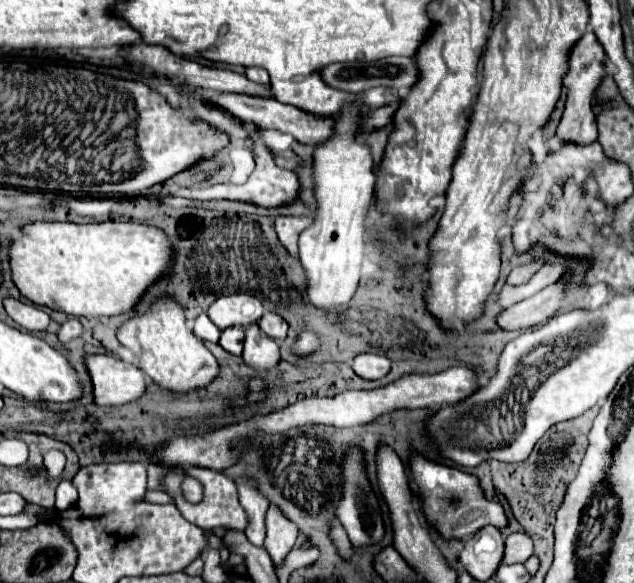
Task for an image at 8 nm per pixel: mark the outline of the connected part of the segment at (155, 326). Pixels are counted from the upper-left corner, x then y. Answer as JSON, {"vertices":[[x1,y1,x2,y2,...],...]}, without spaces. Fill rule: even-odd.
{"vertices":[[161,294,153,300,147,312,123,322,117,328,117,340,139,356,139,368,159,386,167,390,191,390,201,388,213,382,219,374,215,356,207,350,203,342,187,326,183,306,167,294]]}

